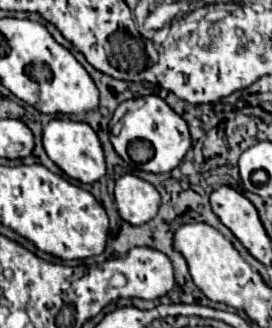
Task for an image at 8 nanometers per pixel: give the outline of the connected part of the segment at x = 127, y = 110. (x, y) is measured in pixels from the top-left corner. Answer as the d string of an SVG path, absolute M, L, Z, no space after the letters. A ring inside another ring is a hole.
M158 95L128 99L120 103L110 121L110 141L116 153L128 165L148 173L168 173L176 169L190 149L190 133L186 121Z

